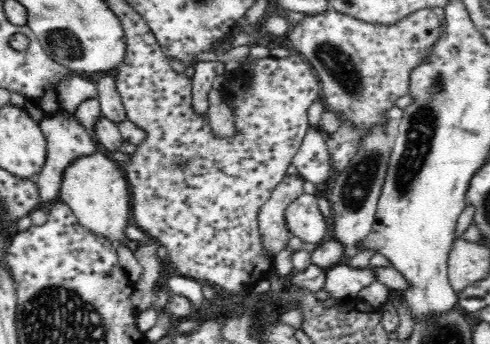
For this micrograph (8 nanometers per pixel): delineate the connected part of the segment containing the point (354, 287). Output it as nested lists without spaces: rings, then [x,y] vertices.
[[[335,265],[326,269],[324,288],[336,299],[356,299],[357,293],[377,281],[375,268],[352,268],[351,265]]]

